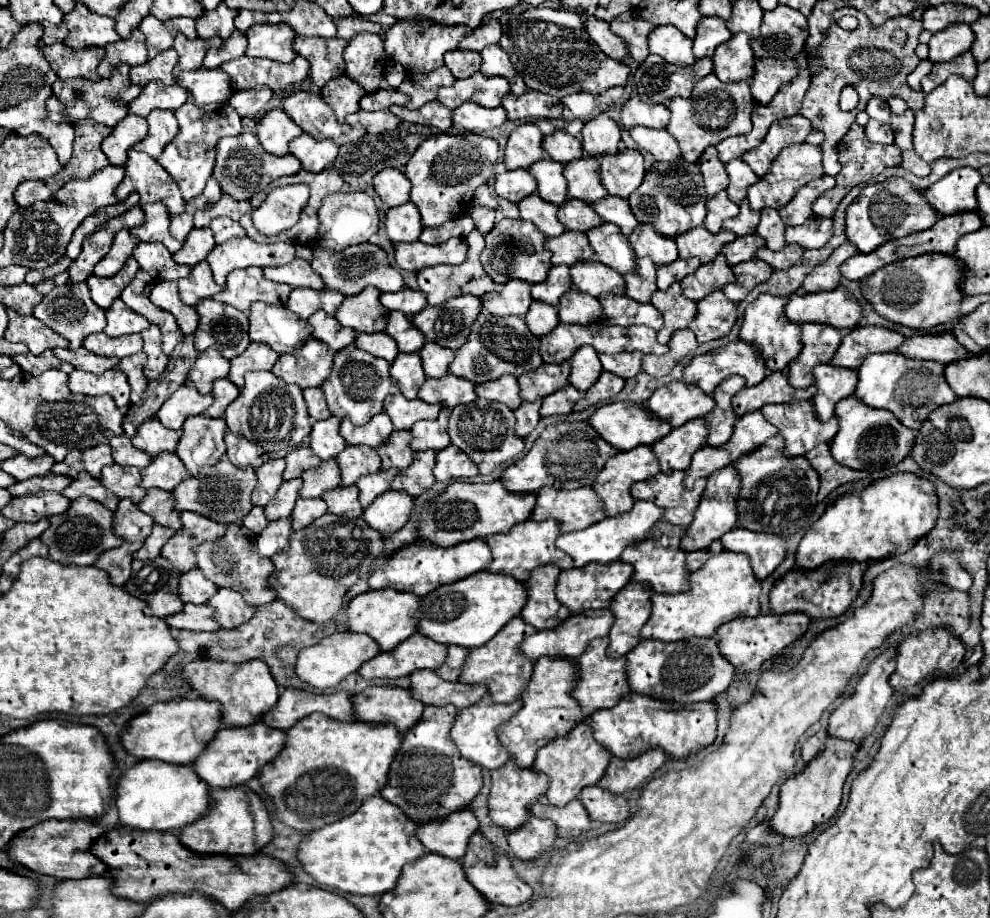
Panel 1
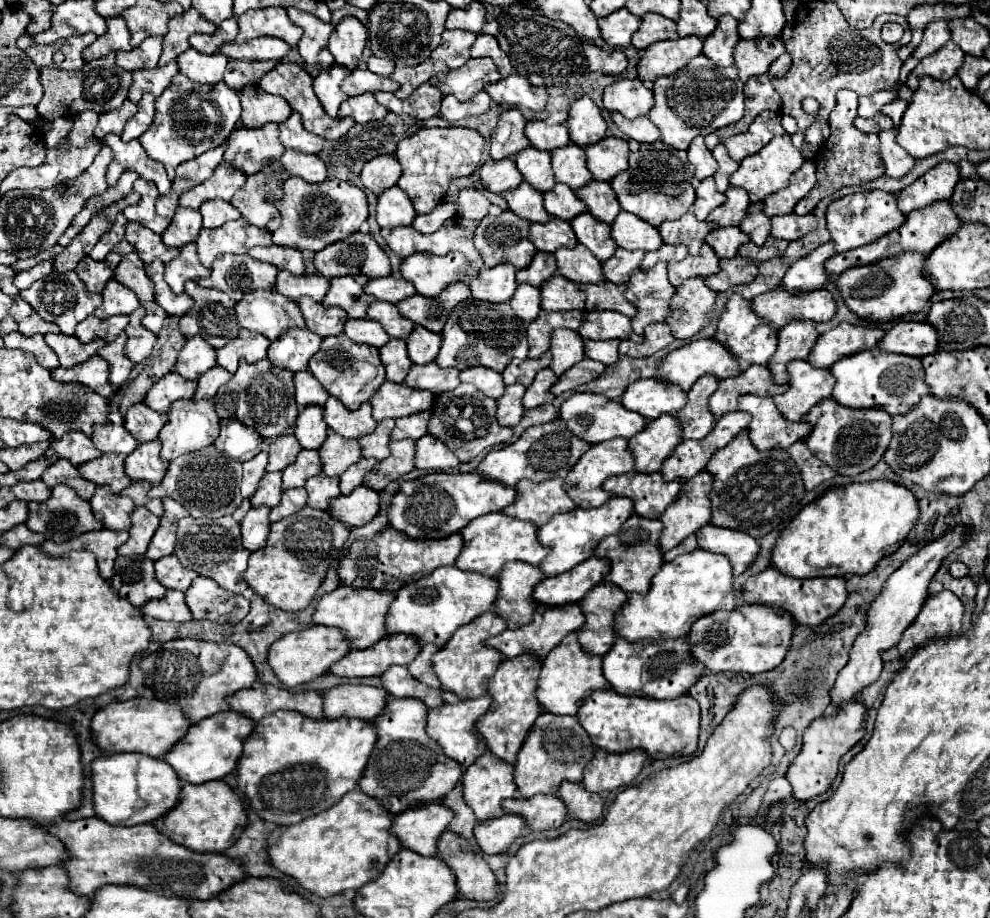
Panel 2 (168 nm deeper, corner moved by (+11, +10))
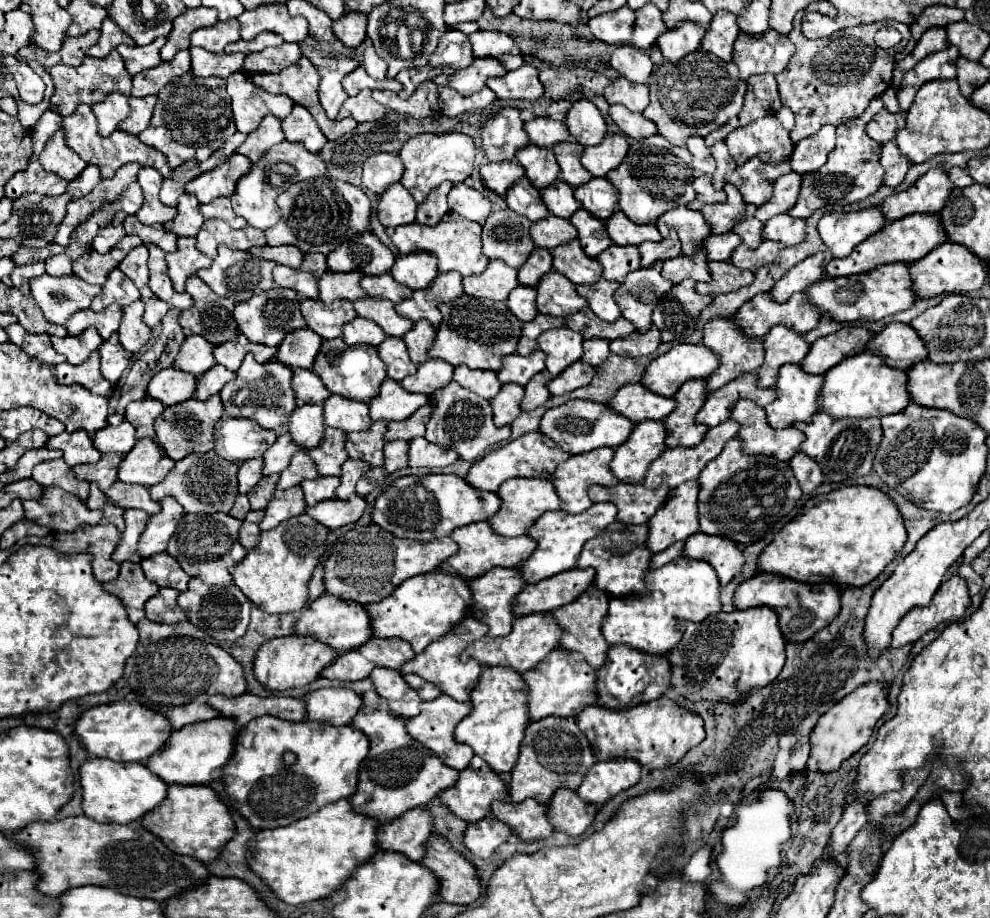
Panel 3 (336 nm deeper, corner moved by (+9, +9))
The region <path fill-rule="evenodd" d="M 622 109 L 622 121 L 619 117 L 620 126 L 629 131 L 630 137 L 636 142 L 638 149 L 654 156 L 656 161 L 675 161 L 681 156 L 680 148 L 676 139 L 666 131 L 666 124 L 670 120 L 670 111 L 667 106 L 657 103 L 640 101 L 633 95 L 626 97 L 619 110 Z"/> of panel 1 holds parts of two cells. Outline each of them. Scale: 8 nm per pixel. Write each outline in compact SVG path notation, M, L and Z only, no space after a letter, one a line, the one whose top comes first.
M633 95L626 97L619 110L622 109L622 121L619 117L620 126L625 127L626 130L632 129L632 127L643 126L650 129L664 129L668 120L670 120L670 111L667 106L657 103L646 103L646 101L640 101Z
M637 126L628 131L638 149L650 153L656 161L675 161L681 156L676 139L666 131L666 128L650 129Z

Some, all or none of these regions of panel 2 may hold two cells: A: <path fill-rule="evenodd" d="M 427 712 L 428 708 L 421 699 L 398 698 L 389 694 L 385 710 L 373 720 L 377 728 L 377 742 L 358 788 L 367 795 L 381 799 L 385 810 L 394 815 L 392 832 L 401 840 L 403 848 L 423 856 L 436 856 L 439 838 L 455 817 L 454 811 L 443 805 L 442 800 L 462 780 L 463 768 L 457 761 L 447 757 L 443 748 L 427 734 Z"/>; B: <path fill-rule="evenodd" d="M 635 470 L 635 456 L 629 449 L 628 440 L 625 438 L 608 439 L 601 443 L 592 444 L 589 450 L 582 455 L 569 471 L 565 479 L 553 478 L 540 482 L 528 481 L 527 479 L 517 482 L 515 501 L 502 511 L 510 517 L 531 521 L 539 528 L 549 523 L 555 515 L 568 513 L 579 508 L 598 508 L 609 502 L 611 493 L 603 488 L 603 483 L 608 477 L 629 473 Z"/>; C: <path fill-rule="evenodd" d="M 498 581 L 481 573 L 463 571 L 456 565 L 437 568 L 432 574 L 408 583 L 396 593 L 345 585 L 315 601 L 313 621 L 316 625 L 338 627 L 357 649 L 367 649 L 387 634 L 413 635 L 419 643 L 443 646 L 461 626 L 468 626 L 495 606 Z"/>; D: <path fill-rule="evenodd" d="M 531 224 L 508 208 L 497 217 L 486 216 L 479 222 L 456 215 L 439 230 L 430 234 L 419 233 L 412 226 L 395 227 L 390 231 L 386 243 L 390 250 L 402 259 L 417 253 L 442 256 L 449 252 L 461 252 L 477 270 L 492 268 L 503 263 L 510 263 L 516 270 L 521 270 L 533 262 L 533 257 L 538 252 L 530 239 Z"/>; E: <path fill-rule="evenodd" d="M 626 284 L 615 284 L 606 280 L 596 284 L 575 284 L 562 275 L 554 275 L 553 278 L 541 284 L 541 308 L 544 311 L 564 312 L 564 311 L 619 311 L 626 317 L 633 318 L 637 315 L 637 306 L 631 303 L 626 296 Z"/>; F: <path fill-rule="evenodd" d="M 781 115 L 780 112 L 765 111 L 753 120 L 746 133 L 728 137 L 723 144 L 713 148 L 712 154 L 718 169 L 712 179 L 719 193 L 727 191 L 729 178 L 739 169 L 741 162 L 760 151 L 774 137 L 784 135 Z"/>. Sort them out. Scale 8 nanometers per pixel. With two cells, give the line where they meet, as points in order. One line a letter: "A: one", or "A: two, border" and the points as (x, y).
A: two, border (441, 802), (420, 803), (394, 815)
B: two, border (564, 480), (563, 486), (570, 499), (577, 506)
C: two, border (394, 593), (394, 597), (389, 603), (386, 612), (385, 626), (387, 633)
D: two, border (478, 222), (473, 231), (472, 239), (483, 267)
E: two, border (579, 285), (579, 288), (585, 294), (585, 310)
F: two, border (721, 144), (728, 154), (738, 164)

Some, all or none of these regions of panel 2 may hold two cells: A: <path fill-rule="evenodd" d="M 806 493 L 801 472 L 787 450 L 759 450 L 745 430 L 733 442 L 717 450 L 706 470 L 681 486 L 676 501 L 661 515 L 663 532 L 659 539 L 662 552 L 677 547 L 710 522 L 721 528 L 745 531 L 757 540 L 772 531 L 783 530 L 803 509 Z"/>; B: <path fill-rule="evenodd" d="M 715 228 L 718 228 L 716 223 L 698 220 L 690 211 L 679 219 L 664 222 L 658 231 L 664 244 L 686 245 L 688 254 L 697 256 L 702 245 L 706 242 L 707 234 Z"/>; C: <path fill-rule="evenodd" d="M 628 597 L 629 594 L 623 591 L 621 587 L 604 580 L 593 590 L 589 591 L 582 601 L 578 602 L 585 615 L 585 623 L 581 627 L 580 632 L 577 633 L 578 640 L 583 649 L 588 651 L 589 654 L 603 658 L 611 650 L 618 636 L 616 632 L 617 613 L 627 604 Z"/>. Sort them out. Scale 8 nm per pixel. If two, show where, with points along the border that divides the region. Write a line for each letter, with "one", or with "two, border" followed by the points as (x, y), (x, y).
A: two, border (705, 470), (712, 475), (711, 489), (708, 493), (711, 512), (710, 521)
B: one
C: one

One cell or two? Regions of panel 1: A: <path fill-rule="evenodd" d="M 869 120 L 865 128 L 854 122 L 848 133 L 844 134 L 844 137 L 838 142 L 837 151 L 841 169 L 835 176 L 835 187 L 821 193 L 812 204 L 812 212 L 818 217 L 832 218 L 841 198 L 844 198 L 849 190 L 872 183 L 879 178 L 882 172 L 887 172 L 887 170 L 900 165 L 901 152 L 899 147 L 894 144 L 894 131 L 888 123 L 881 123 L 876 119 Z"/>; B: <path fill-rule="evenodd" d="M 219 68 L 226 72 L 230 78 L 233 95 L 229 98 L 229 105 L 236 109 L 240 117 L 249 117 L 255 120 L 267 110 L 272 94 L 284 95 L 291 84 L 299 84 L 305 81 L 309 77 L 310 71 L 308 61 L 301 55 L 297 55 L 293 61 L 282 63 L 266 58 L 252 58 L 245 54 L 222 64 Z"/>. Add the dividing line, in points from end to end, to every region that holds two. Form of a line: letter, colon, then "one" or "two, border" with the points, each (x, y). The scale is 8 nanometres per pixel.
A: two, border (865, 128), (865, 136), (872, 142), (893, 144)
B: two, border (233, 91), (267, 86), (272, 93)

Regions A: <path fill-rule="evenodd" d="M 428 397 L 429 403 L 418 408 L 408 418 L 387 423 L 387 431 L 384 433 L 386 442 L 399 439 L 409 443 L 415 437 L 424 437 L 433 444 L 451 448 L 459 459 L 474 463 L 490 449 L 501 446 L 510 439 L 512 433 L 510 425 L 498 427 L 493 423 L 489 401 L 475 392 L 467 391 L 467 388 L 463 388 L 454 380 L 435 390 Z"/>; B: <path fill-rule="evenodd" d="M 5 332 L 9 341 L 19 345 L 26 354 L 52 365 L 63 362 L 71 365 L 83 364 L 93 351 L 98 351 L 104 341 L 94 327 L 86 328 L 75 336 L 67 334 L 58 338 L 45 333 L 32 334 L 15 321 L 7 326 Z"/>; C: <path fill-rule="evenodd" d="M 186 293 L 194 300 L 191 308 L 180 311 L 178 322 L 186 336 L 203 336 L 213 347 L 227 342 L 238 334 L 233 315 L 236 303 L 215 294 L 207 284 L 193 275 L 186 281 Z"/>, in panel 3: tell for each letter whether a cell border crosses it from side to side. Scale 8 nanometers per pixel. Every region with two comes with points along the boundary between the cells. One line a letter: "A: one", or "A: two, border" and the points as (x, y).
A: two, border (429, 402), (431, 413), (425, 426), (424, 436)
B: two, border (50, 337), (51, 346), (62, 354), (66, 361)
C: one

